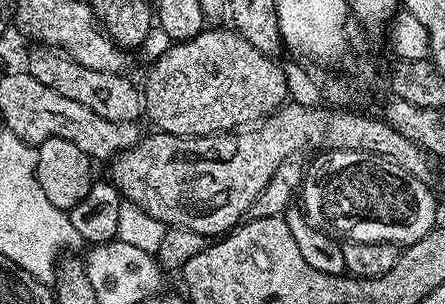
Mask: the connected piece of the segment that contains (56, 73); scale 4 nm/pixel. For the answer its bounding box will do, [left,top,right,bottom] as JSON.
[25,43,144,122]

